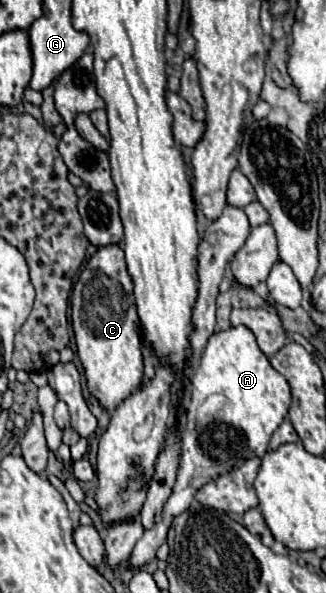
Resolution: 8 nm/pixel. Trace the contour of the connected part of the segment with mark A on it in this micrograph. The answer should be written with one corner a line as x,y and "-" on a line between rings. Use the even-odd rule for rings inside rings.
245,326
221,330
209,338
199,368
191,378
189,392
187,424
185,432
181,434
181,468
177,472
173,494
165,504
163,520
151,530
145,530
145,534
135,544
127,562
129,568
143,568
155,560
155,552
167,538
167,528
173,516
185,512
195,502
195,492
203,484
231,472
233,468
239,468
253,456
261,458
269,448
271,434
287,418
291,406
287,380
269,364
267,356
259,350
253,332
-
211,394
223,394
227,404
217,416
197,416
199,406

